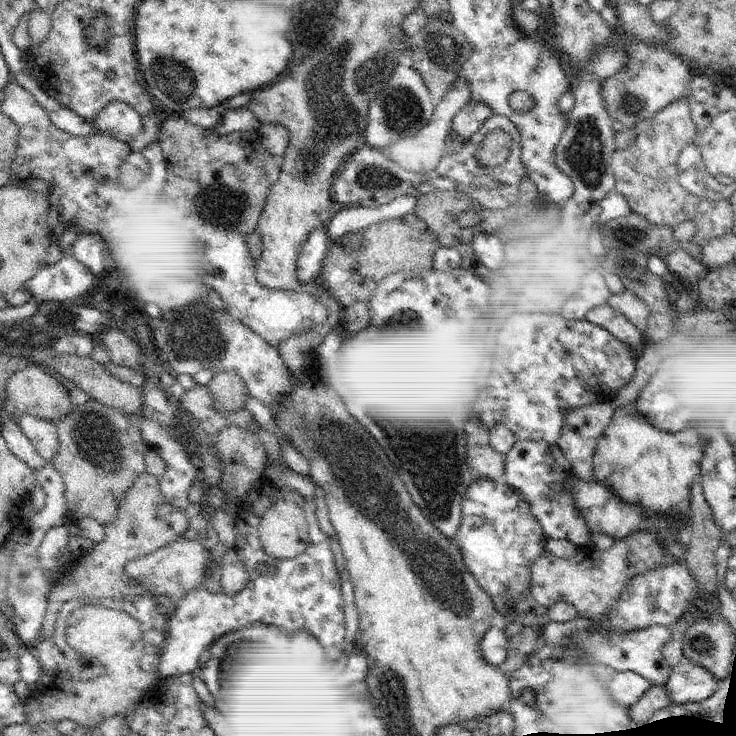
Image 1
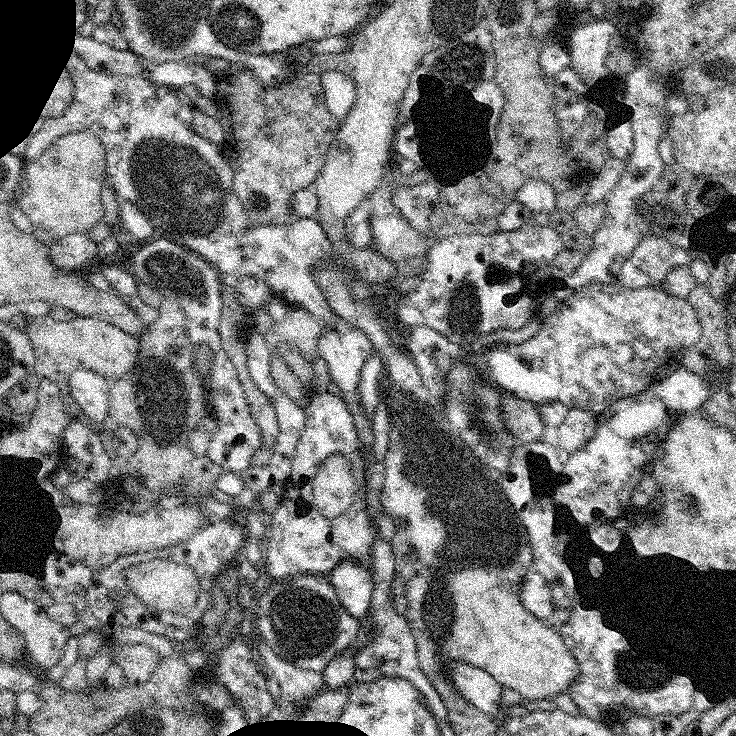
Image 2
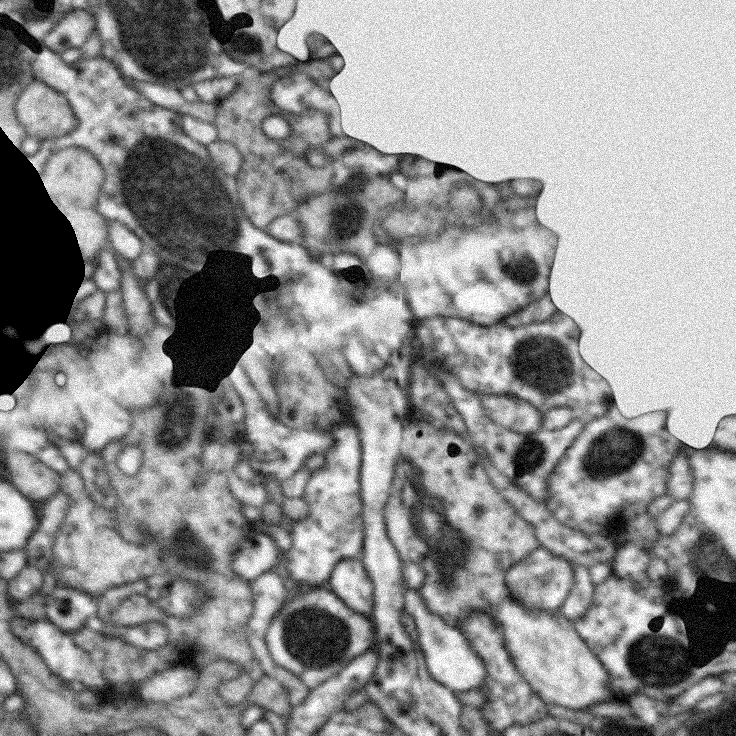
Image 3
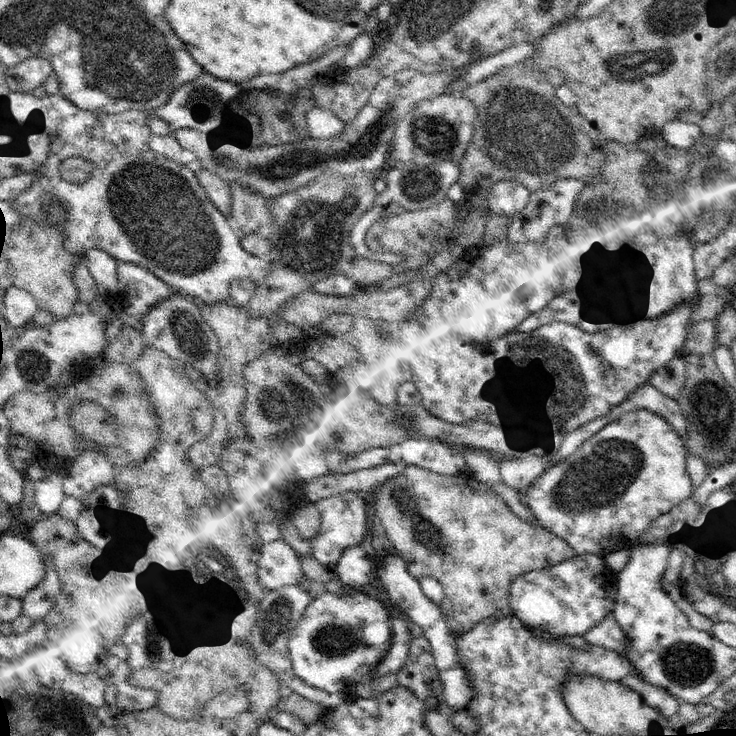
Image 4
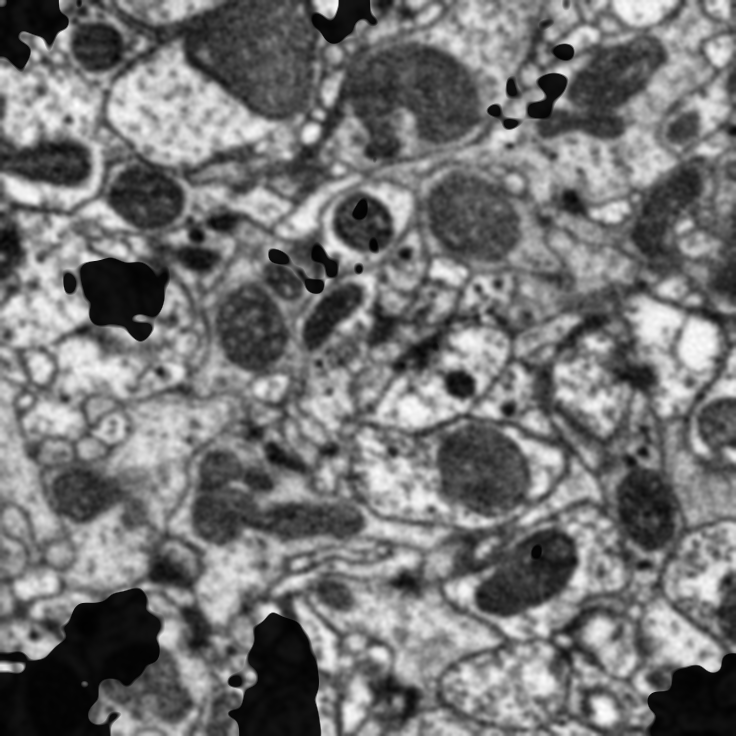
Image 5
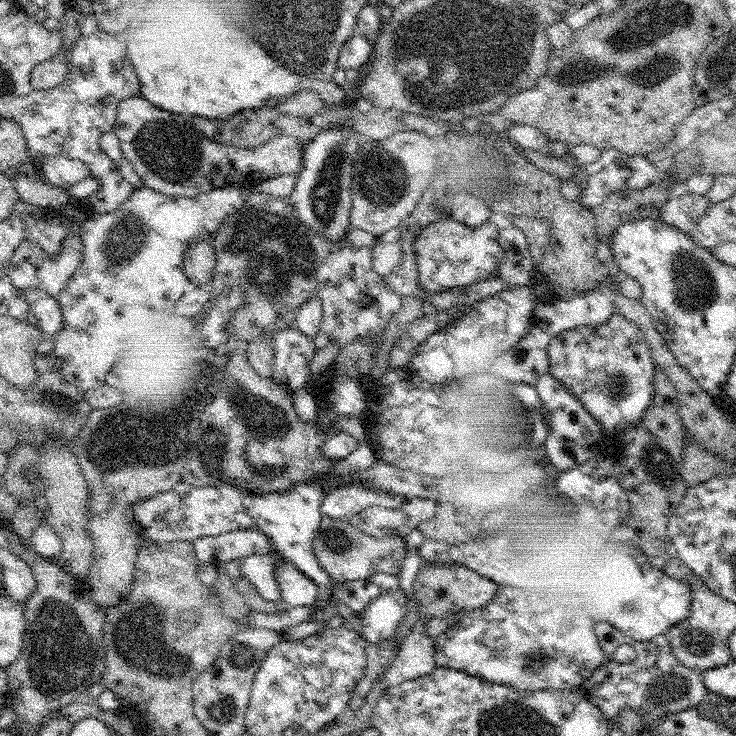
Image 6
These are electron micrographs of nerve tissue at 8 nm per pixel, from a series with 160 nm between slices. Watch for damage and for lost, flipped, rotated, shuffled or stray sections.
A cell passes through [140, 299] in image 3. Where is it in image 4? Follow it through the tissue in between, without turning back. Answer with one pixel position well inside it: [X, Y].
[130, 343]

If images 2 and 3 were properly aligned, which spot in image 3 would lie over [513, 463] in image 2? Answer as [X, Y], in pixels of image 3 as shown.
[522, 454]

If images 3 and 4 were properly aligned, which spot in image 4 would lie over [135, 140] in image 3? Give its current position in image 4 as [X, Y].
[112, 165]

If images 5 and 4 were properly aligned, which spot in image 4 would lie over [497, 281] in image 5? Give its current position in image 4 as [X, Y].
[555, 198]

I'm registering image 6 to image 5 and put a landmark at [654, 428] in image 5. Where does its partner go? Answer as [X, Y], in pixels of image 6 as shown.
[671, 385]

